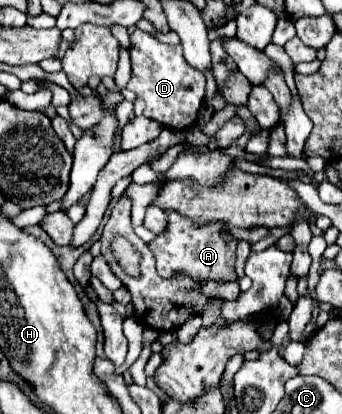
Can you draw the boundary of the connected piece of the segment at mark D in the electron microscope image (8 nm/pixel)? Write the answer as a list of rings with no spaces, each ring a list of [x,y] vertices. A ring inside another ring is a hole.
[[[130,26],[128,34],[132,40],[132,78],[126,88],[146,102],[144,116],[160,122],[162,126],[168,126],[170,130],[190,130],[196,124],[200,108],[204,104],[204,74],[192,70],[192,66],[184,60],[180,46],[162,44],[136,26]]]

